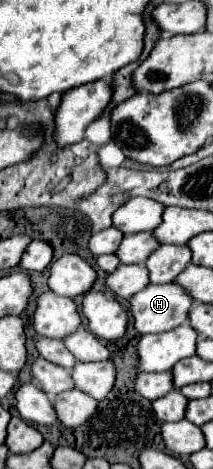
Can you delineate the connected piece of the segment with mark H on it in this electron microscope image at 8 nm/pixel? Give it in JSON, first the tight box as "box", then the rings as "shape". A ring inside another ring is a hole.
{"box":[129,282,193,334],"shape":[[[175,282],[147,284],[129,300],[133,326],[139,334],[159,334],[187,320],[193,300]]]}

